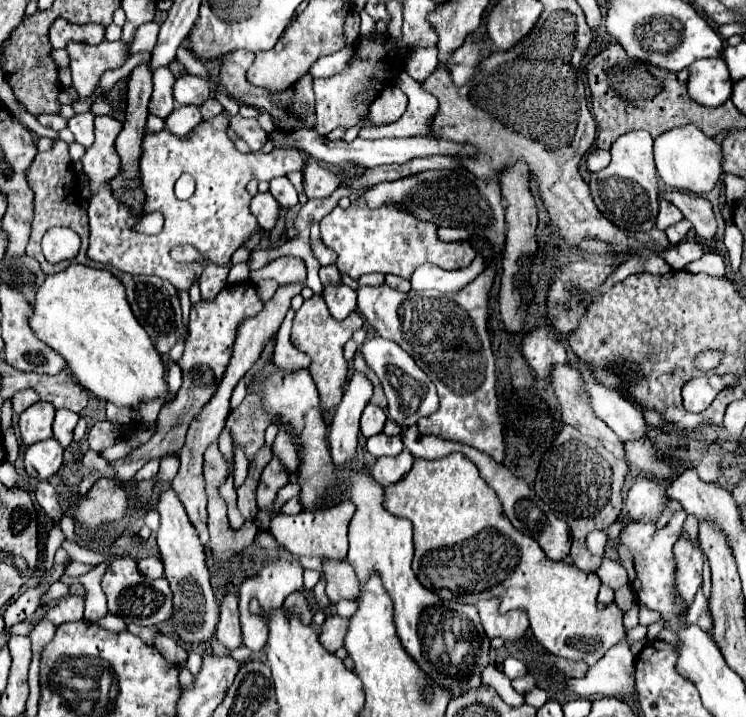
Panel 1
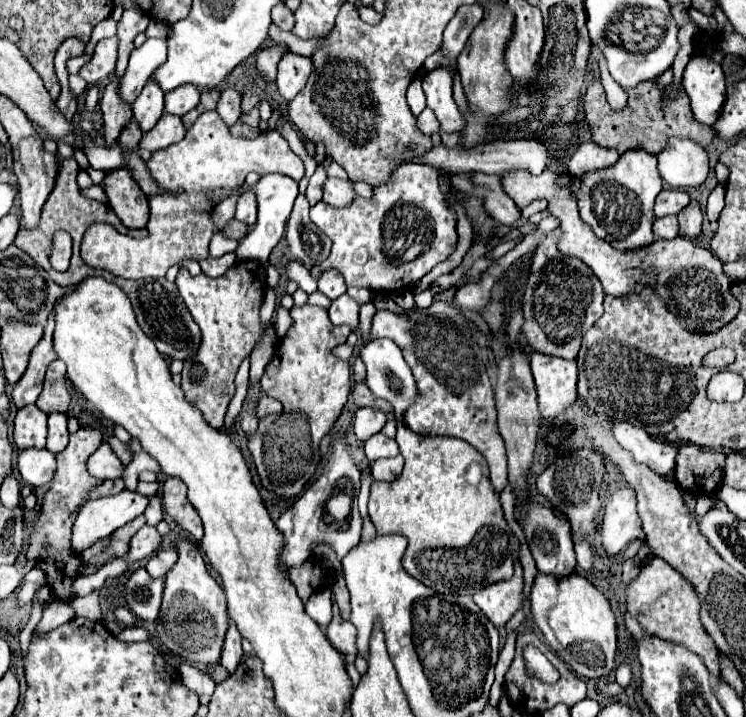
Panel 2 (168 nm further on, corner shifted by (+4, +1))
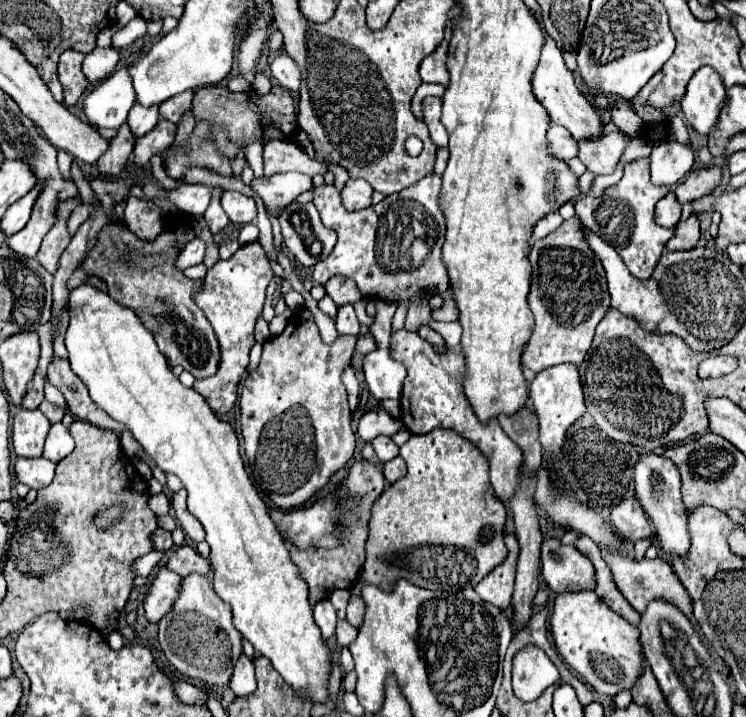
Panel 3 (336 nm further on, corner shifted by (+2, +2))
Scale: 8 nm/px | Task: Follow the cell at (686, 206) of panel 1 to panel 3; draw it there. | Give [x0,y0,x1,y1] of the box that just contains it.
[665,216,699,250]

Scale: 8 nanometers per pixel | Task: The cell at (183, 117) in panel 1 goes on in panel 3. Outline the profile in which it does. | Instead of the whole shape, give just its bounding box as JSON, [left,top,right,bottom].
[133,118,177,168]

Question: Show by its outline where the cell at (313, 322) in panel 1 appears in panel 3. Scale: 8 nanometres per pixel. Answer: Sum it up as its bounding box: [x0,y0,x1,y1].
[239,308,355,510]

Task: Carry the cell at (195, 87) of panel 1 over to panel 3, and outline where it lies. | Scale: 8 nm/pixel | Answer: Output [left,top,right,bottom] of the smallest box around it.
[159,92,193,124]

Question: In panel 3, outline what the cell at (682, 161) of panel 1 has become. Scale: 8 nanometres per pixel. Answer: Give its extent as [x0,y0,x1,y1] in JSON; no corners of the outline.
[651,140,695,186]

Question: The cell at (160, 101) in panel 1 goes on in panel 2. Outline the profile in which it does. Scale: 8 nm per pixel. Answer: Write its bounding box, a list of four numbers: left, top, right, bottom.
[133,81,165,131]

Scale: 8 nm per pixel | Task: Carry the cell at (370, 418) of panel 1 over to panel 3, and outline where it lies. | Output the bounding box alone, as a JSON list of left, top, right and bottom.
[357,408,403,442]

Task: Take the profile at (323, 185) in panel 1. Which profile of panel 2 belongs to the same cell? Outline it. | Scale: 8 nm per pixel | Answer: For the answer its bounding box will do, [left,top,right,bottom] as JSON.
[323,177,355,207]

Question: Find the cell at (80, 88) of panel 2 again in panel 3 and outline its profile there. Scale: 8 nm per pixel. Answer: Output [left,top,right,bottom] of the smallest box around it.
[83,48,119,82]

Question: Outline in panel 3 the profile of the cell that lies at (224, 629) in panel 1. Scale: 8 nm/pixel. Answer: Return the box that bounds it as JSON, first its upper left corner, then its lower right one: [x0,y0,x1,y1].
[229,656,257,696]

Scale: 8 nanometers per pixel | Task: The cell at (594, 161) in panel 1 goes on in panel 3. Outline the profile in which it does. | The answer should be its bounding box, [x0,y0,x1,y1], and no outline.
[579,132,629,174]

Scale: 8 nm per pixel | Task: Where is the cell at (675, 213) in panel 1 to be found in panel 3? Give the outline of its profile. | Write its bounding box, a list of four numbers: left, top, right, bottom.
[675,164,723,204]

